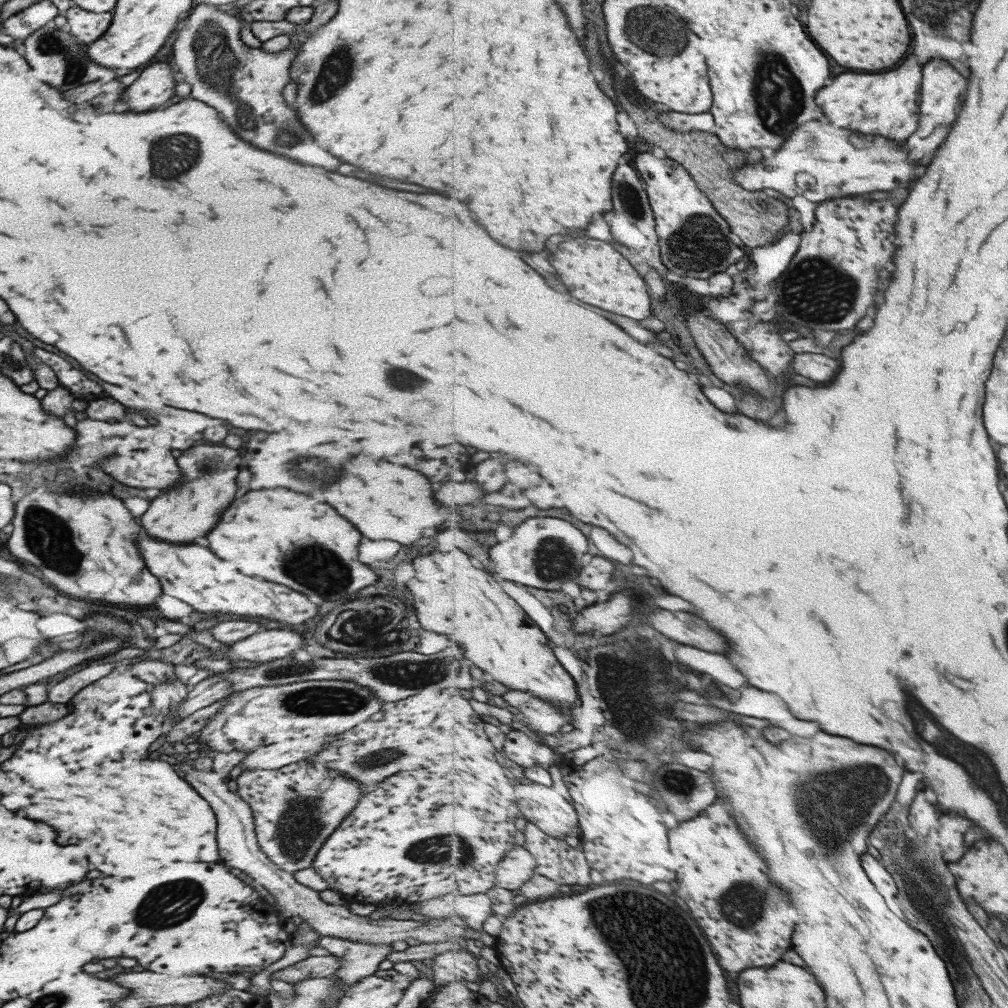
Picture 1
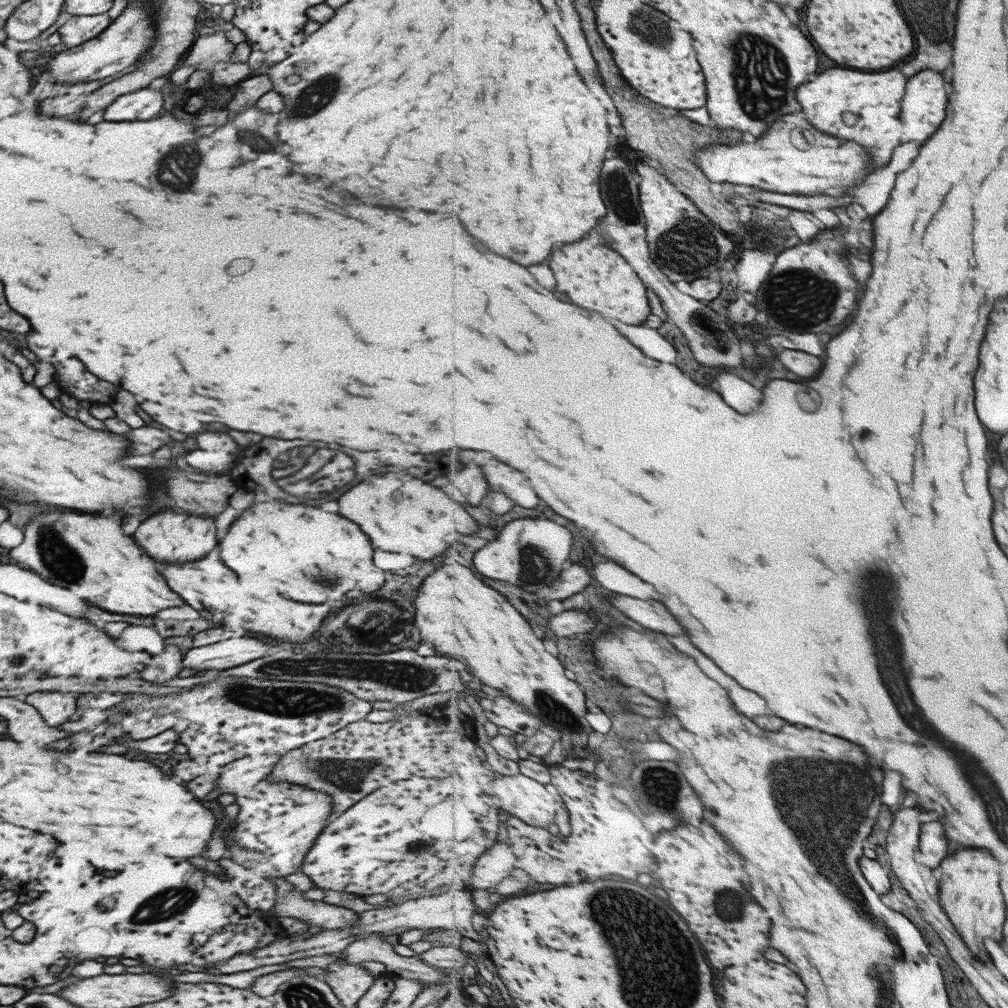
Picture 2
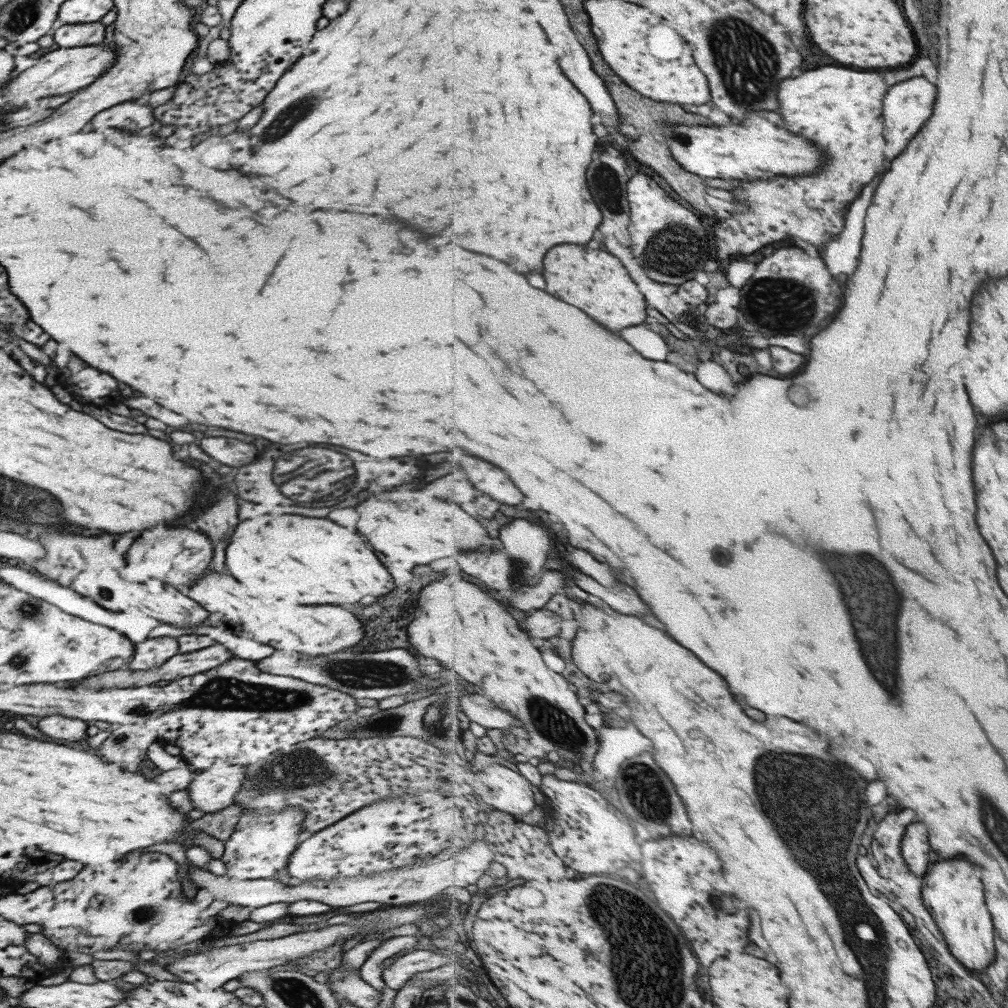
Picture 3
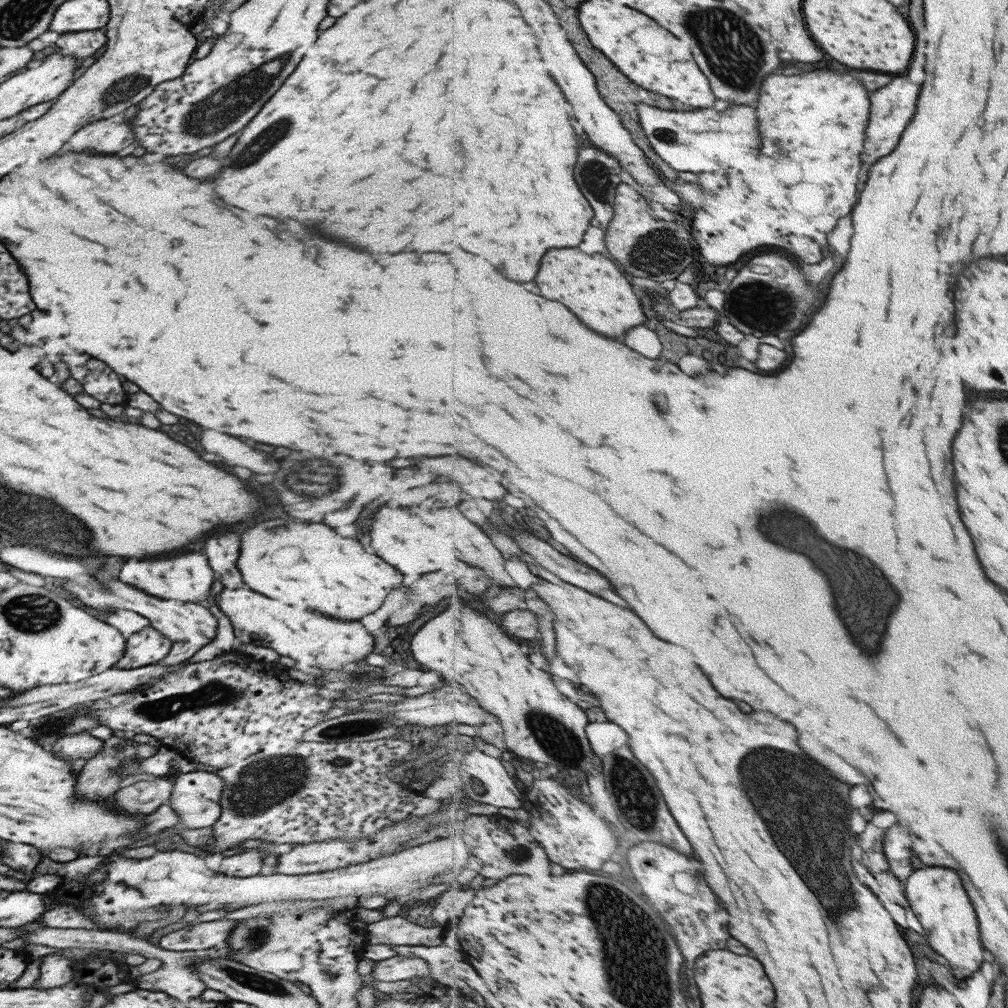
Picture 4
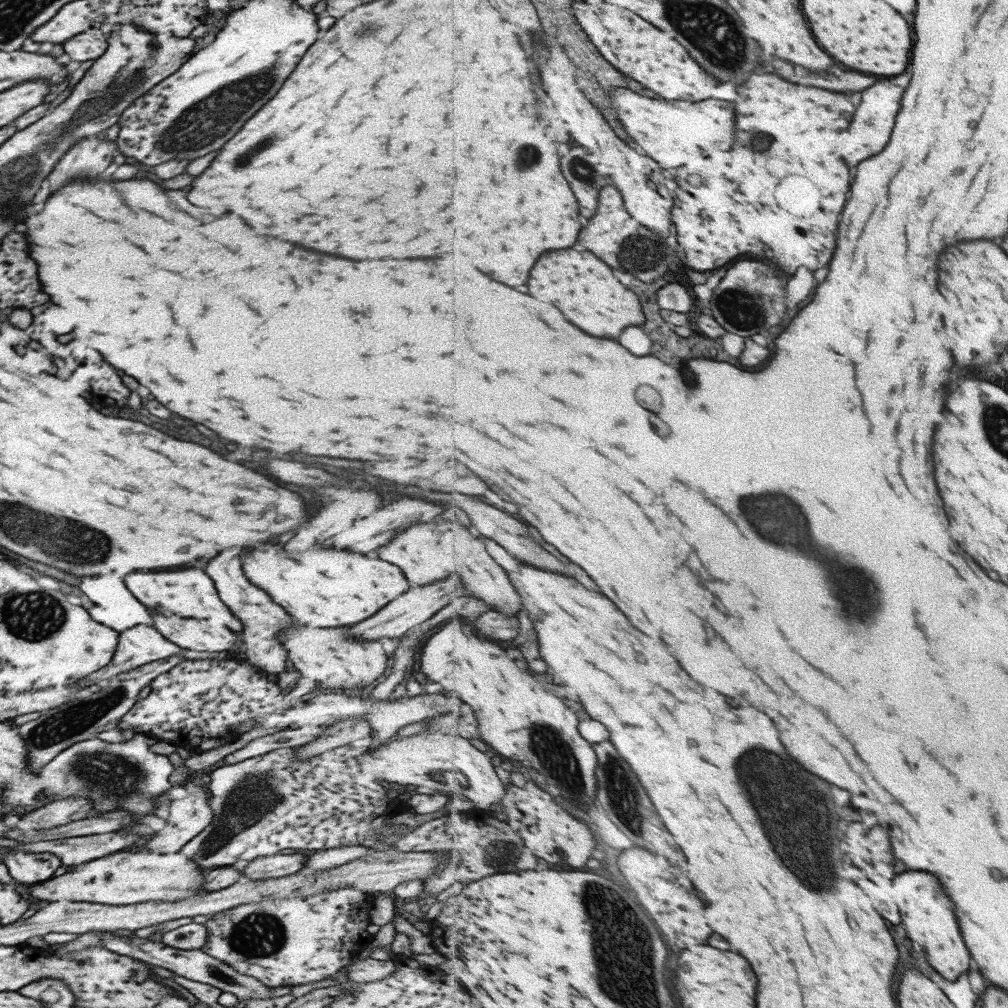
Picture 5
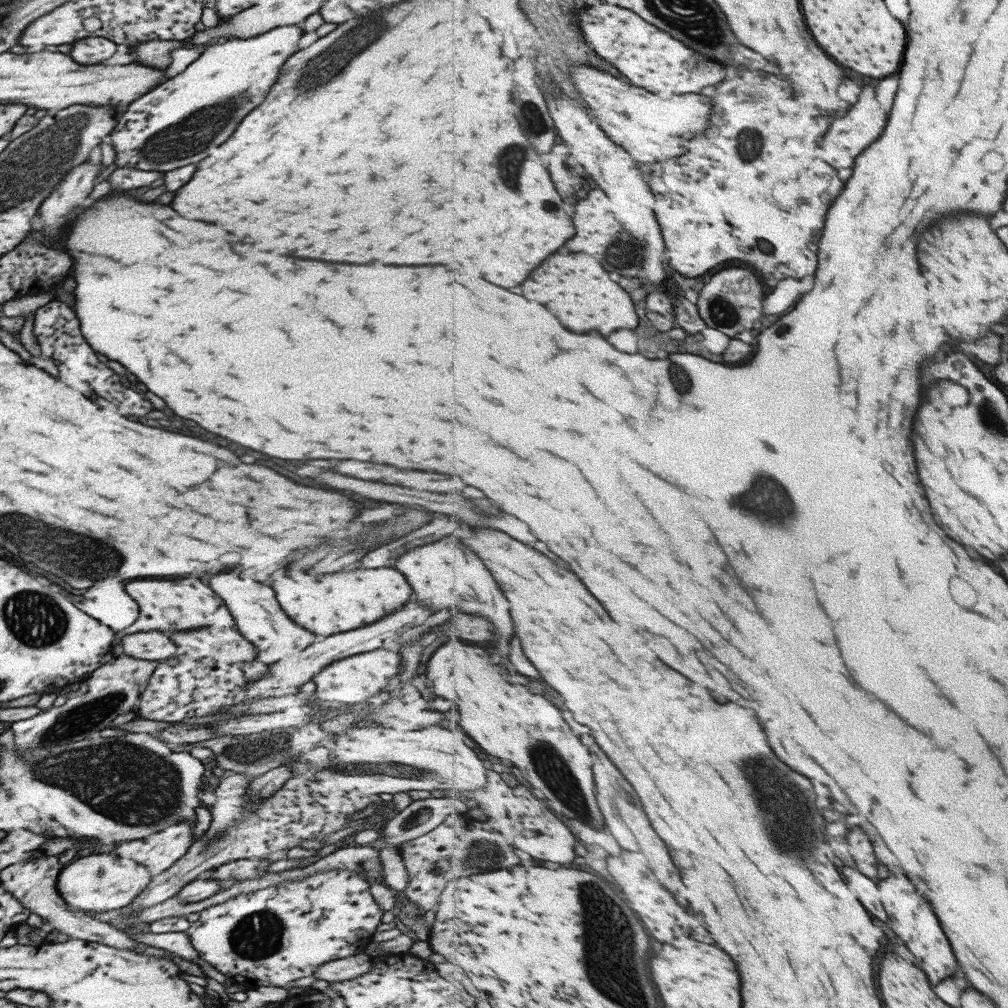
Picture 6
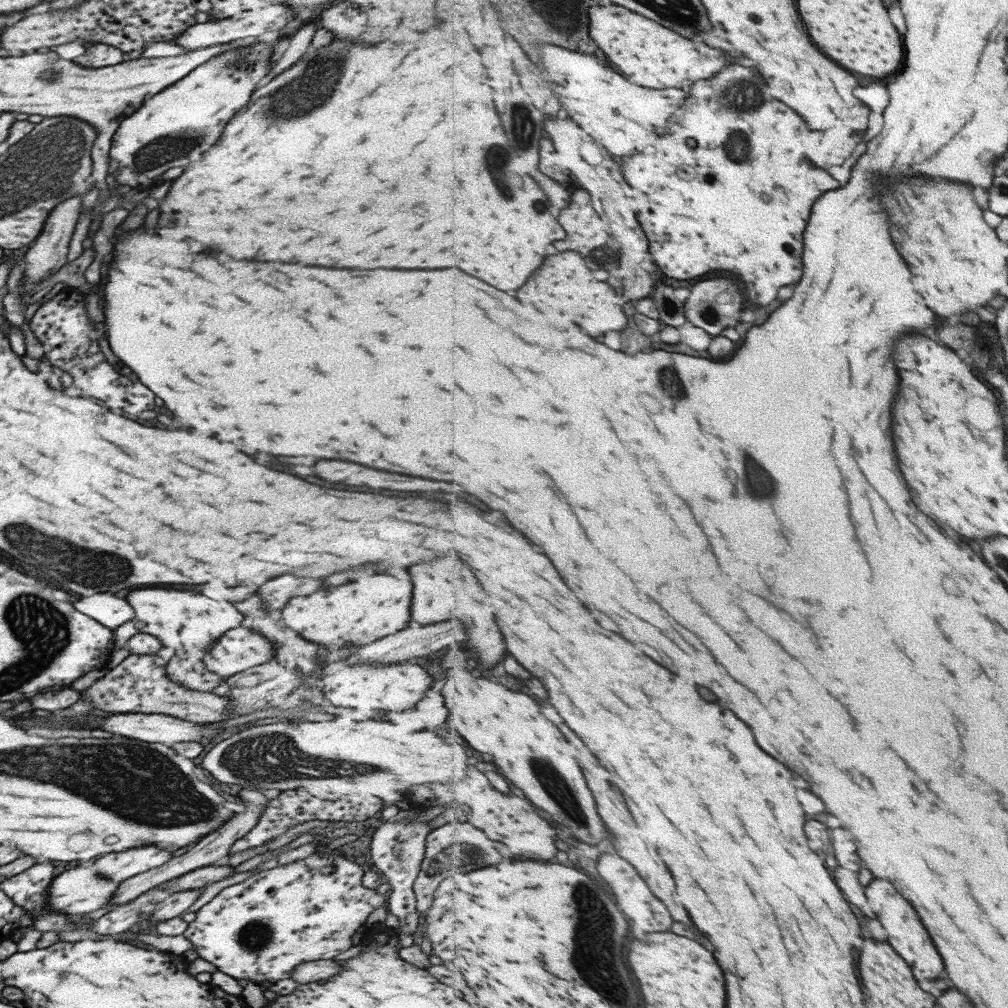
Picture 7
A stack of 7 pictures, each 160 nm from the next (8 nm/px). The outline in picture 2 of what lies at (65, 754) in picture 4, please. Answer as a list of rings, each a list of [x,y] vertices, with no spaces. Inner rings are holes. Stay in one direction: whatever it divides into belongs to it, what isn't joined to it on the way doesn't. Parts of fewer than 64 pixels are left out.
[[[66,690],[57,692],[36,692],[21,697],[34,706],[47,726],[69,722],[68,716],[76,711],[74,696]]]

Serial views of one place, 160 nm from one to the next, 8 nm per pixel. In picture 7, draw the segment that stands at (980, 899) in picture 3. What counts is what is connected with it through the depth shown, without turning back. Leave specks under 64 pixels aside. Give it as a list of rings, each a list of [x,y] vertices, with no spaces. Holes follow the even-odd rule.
[[[875,880],[873,884],[869,884],[867,888],[867,898],[873,904],[873,910],[879,914],[881,924],[887,928],[889,932],[889,944],[912,966],[914,975],[918,980],[935,980],[945,972],[945,962],[939,954],[939,950],[935,948],[933,938],[929,936],[925,924],[921,922],[917,910],[913,908],[913,904],[895,888],[893,882],[889,880]]]

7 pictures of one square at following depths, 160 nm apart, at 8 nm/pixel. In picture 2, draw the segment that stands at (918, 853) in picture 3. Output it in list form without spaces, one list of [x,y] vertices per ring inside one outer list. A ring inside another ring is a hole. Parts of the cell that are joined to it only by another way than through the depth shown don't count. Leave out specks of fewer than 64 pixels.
[[[941,822],[923,824],[920,849],[927,866],[937,868],[949,856],[949,838]]]

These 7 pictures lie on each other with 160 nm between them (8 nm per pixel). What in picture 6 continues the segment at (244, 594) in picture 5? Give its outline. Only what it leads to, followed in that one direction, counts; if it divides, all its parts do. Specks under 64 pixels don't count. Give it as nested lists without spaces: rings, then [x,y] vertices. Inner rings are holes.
[[[217,572],[217,574],[213,574],[211,580],[209,580],[209,586],[211,586],[211,590],[225,602],[225,606],[227,606],[227,610],[232,616],[232,619],[235,620],[237,630],[243,634],[243,638],[247,642],[250,642],[254,646],[254,649],[257,650],[255,659],[259,660],[259,662],[263,662],[263,664],[267,665],[272,662],[277,662],[277,660],[281,660],[281,658],[289,658],[289,656],[301,652],[305,646],[314,643],[316,639],[314,634],[307,632],[305,628],[301,628],[301,626],[297,626],[297,624],[293,624],[293,622],[279,610],[279,604],[275,602],[273,590],[271,590],[269,586],[263,586],[263,584],[259,584],[259,582],[253,582],[253,580],[243,582],[243,580],[239,580],[237,576],[233,578],[229,572]]]

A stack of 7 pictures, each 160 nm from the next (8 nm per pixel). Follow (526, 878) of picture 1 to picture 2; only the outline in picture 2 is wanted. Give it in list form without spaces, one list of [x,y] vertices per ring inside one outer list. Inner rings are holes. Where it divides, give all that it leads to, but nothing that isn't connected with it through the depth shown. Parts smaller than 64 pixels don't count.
[[[505,841],[498,842],[477,859],[469,888],[494,890],[505,878],[512,876],[517,869],[517,861],[511,845]]]

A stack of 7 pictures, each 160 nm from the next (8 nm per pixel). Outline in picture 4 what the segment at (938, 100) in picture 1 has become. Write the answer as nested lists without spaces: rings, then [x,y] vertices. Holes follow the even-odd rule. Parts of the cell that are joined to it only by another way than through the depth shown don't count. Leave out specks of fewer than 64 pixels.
[[[907,76],[895,78],[893,84],[875,90],[871,95],[871,116],[869,116],[869,142],[865,142],[863,152],[880,150],[880,146],[899,146],[906,128],[912,124],[918,110],[921,84],[911,82]]]

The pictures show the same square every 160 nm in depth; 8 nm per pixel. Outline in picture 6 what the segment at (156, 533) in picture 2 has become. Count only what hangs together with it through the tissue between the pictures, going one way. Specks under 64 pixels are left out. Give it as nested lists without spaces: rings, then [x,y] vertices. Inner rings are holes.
[[[183,578],[183,580],[131,580],[125,584],[125,592],[138,604],[138,615],[133,624],[115,632],[117,640],[134,632],[158,630],[165,634],[173,631],[186,631],[201,627],[216,627],[217,630],[231,628],[241,638],[243,634],[237,630],[237,624],[223,602],[205,586],[199,578]]]

